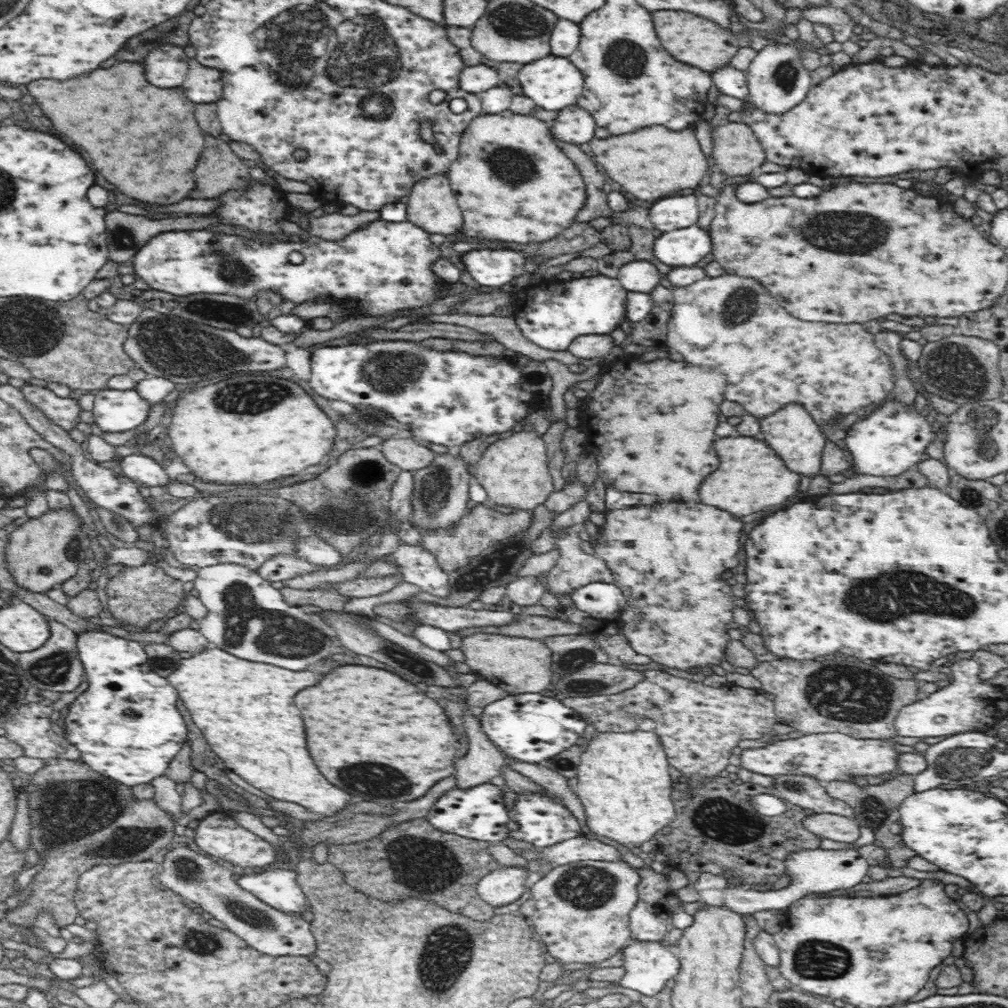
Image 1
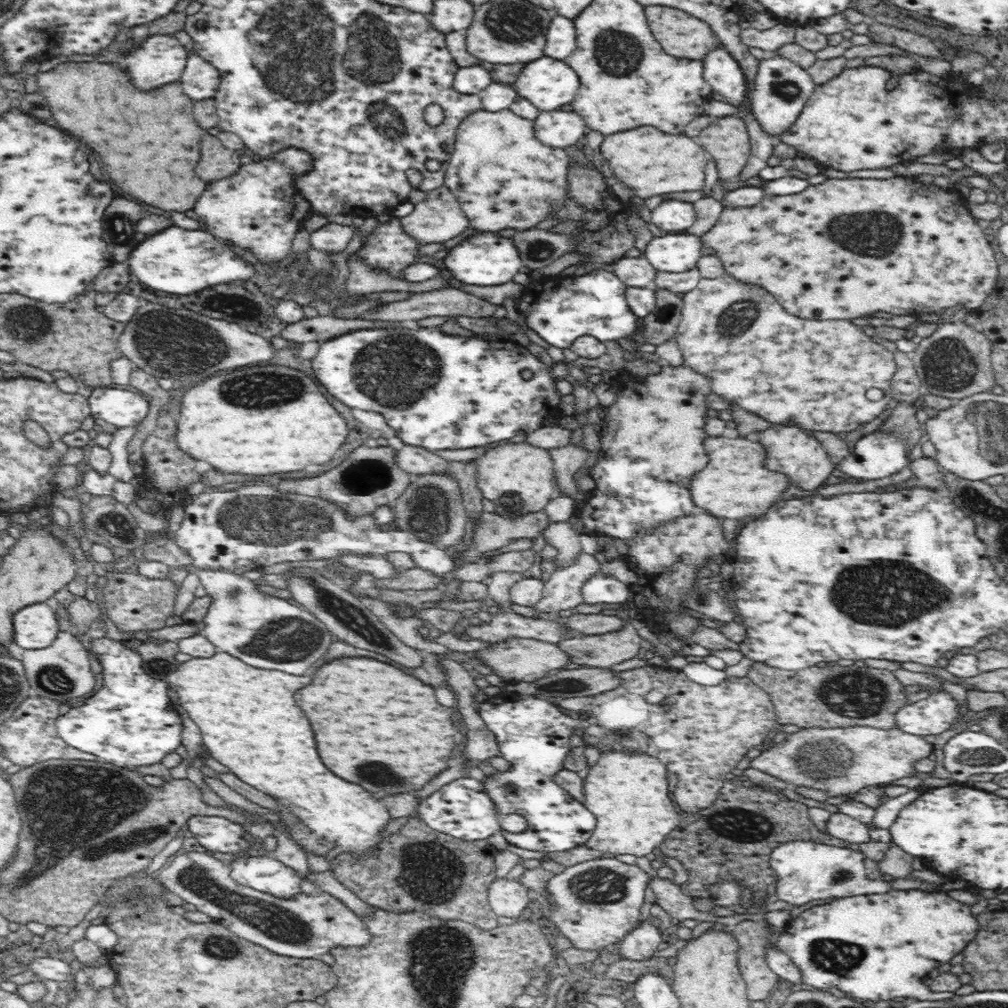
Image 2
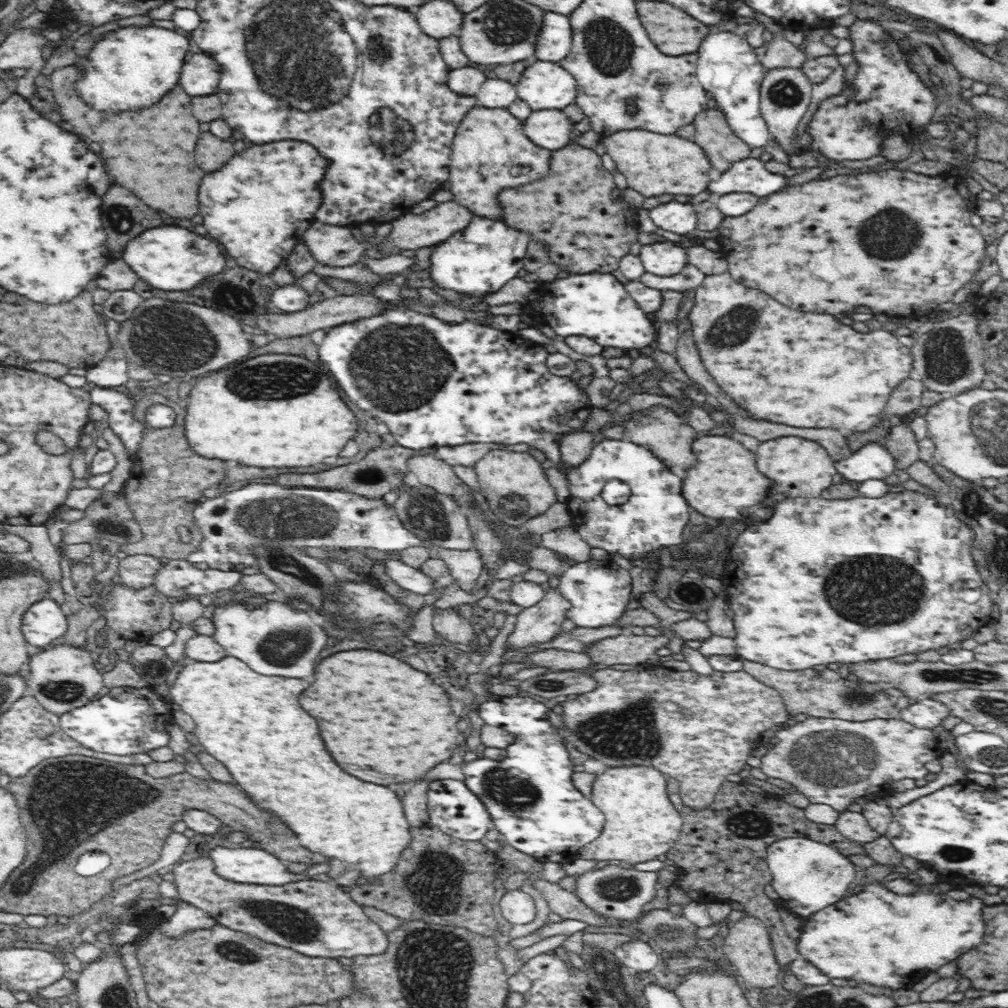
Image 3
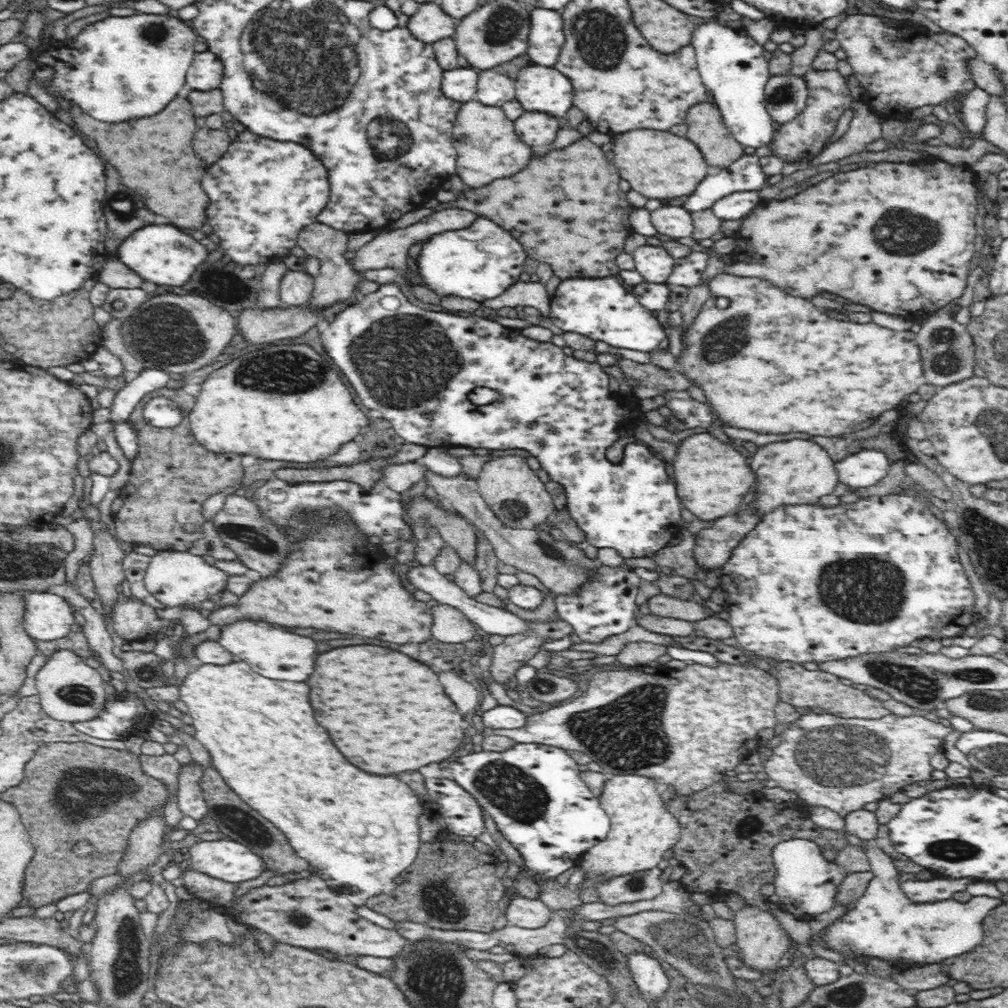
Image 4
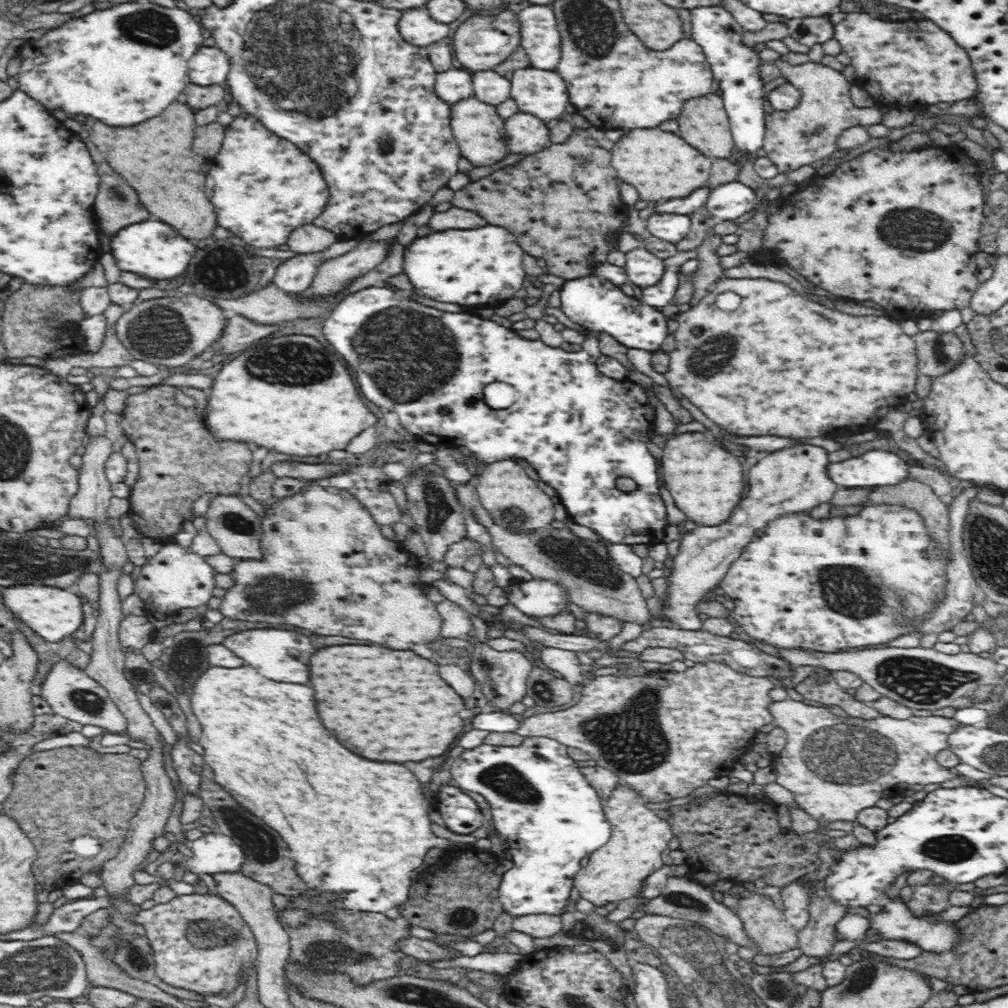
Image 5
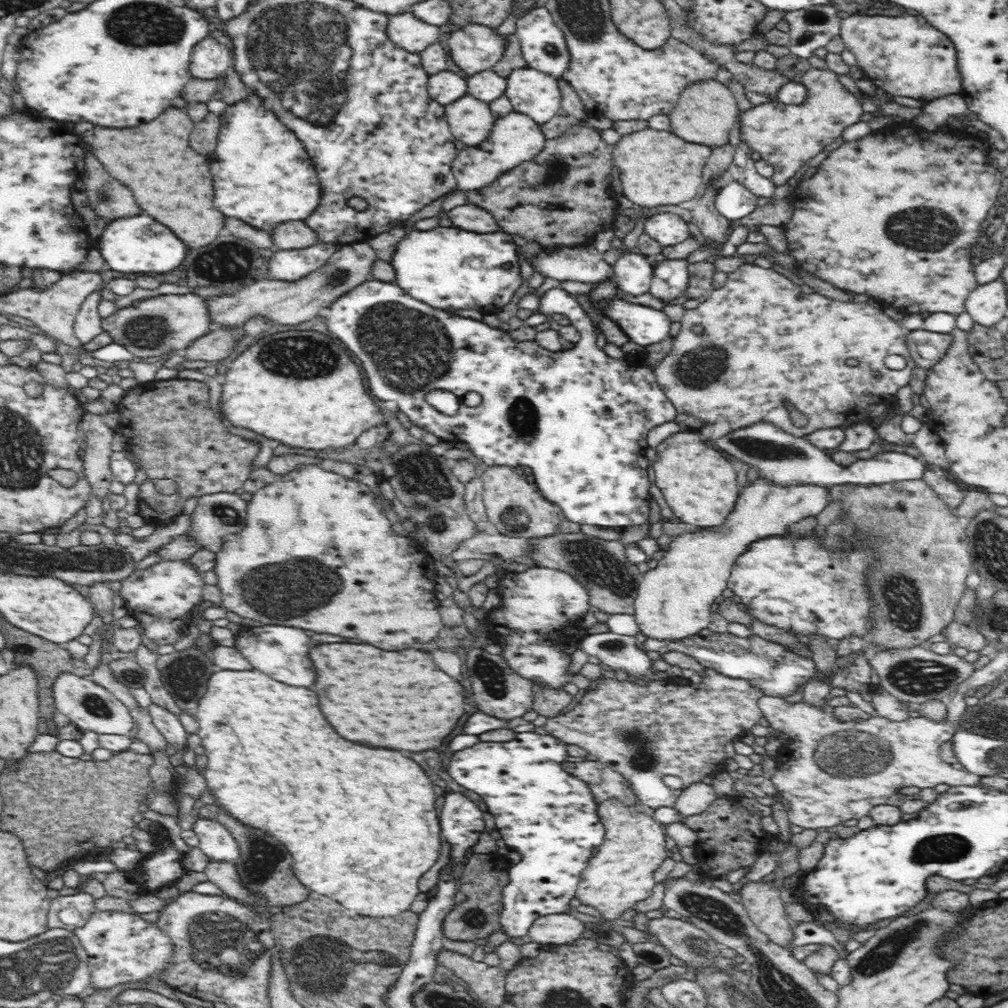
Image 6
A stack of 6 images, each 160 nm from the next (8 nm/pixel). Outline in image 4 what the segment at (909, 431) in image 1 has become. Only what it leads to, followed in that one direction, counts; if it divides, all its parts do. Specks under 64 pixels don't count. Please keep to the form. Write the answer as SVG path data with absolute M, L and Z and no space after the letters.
M862 450L862 452L848 454L846 458L835 463L839 482L852 488L866 488L882 480L892 461L885 453L876 450Z

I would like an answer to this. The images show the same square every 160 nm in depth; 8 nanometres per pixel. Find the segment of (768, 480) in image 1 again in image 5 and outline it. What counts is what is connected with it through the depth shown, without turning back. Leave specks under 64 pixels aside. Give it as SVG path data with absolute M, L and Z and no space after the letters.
M698 432L670 438L664 452L666 454L660 458L662 478L672 490L672 498L686 518L697 525L709 527L718 526L722 518L730 518L744 492L744 470L738 458L706 442Z

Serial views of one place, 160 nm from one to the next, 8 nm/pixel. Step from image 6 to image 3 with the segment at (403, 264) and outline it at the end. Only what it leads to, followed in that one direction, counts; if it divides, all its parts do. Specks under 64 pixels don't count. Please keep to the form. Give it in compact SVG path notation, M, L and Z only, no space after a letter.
M473 216L466 230L458 230L450 242L442 242L434 246L429 258L429 271L435 284L448 290L456 290L470 296L489 296L495 294L512 278L518 276L523 268L523 258L526 254L531 234L528 231L510 228L502 220L487 220L486 217Z

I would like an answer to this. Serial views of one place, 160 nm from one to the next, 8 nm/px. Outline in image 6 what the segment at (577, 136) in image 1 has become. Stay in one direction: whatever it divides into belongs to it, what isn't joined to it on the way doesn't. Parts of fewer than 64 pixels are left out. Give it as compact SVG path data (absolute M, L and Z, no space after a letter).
M514 111L502 118L498 118L498 124L493 126L494 138L490 142L484 142L482 150L459 150L457 158L453 162L453 173L457 190L468 193L470 190L477 191L479 187L486 187L490 182L508 170L512 170L521 162L534 158L544 148L545 134L540 125L534 122L526 114L518 114Z

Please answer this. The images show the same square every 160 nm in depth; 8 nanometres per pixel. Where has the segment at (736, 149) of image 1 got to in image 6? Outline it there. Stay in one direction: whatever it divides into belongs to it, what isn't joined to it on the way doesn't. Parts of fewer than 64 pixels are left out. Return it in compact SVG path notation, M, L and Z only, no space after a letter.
M714 79L688 86L686 94L682 94L678 106L674 106L674 110L670 110L668 116L672 122L672 132L676 136L684 138L686 142L705 144L714 149L735 140L738 113L736 99L727 84Z

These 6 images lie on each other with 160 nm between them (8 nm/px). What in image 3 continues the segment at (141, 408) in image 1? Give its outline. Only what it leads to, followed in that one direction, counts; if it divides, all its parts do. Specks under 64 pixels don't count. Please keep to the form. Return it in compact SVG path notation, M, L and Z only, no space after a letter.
M92 386L89 391L90 400L100 405L106 411L109 427L124 443L128 456L138 453L142 441L142 423L134 419L132 410L134 403L130 396L125 395L125 389L111 390Z

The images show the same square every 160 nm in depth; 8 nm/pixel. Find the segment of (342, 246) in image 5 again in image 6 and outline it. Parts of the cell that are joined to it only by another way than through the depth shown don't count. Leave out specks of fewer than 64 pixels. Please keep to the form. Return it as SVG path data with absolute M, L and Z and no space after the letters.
M319 242L303 249L279 250L269 258L272 278L295 281L320 268L341 246Z

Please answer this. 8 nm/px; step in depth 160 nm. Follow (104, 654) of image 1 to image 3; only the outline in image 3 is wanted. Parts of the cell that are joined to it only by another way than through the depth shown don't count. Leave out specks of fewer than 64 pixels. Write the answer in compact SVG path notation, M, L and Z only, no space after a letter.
M147 685L122 686L110 688L110 694L100 700L88 702L74 710L68 710L59 716L62 732L78 741L83 748L92 749L101 754L128 756L136 752L148 752L160 746L168 746L166 728L142 728L146 722L164 726L166 710L165 699Z

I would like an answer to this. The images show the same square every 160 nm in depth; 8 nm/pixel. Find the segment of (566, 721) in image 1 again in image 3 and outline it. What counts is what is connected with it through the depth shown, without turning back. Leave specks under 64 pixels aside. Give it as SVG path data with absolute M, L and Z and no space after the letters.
M532 697L504 698L483 702L478 709L487 729L504 729L515 738L502 760L480 756L464 763L464 783L486 807L504 842L539 861L566 864L586 844L599 838L605 815L575 789L571 782L574 765L568 757L562 734L546 720L548 708Z

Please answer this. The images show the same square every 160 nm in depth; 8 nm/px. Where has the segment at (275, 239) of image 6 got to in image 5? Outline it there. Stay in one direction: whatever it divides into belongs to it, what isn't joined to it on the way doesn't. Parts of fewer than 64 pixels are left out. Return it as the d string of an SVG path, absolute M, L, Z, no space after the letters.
M308 223L293 230L286 244L288 244L289 250L297 254L322 253L336 241L338 241L338 236L333 232Z

